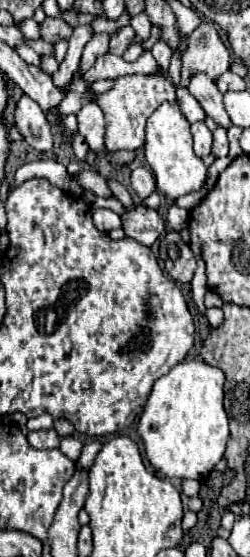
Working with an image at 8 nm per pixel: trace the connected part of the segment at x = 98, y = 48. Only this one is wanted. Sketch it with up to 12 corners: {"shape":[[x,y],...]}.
{"shape":[[97,33],[83,49],[77,79],[95,63],[99,55],[107,53],[109,35]]}

